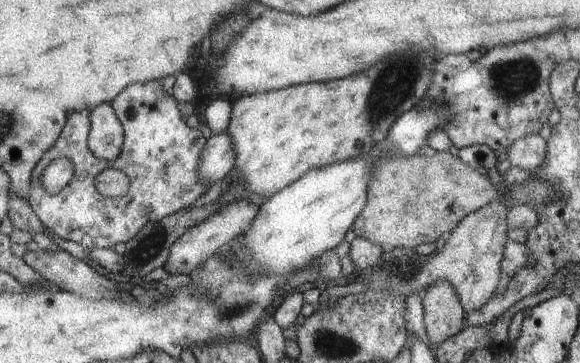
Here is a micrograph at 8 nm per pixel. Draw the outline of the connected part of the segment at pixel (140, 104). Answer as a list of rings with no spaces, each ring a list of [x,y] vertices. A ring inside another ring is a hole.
[[[152,80],[146,84],[131,84],[111,102],[116,116],[123,124],[124,133],[122,150],[113,161],[94,157],[88,148],[91,110],[72,114],[58,144],[52,147],[36,168],[32,196],[30,196],[34,210],[54,234],[78,242],[89,249],[111,249],[118,242],[126,244],[134,238],[138,232],[141,232],[142,225],[147,221],[160,220],[177,210],[190,207],[208,192],[208,186],[200,178],[196,178],[200,166],[200,154],[207,144],[207,139],[204,138],[199,127],[190,128],[184,122],[178,110],[178,102],[174,100],[171,92],[164,90],[162,85],[163,82],[160,80]],[[58,158],[70,158],[74,162],[76,174],[66,190],[62,190],[60,194],[50,194],[48,188],[44,186],[44,174],[48,166]]]

